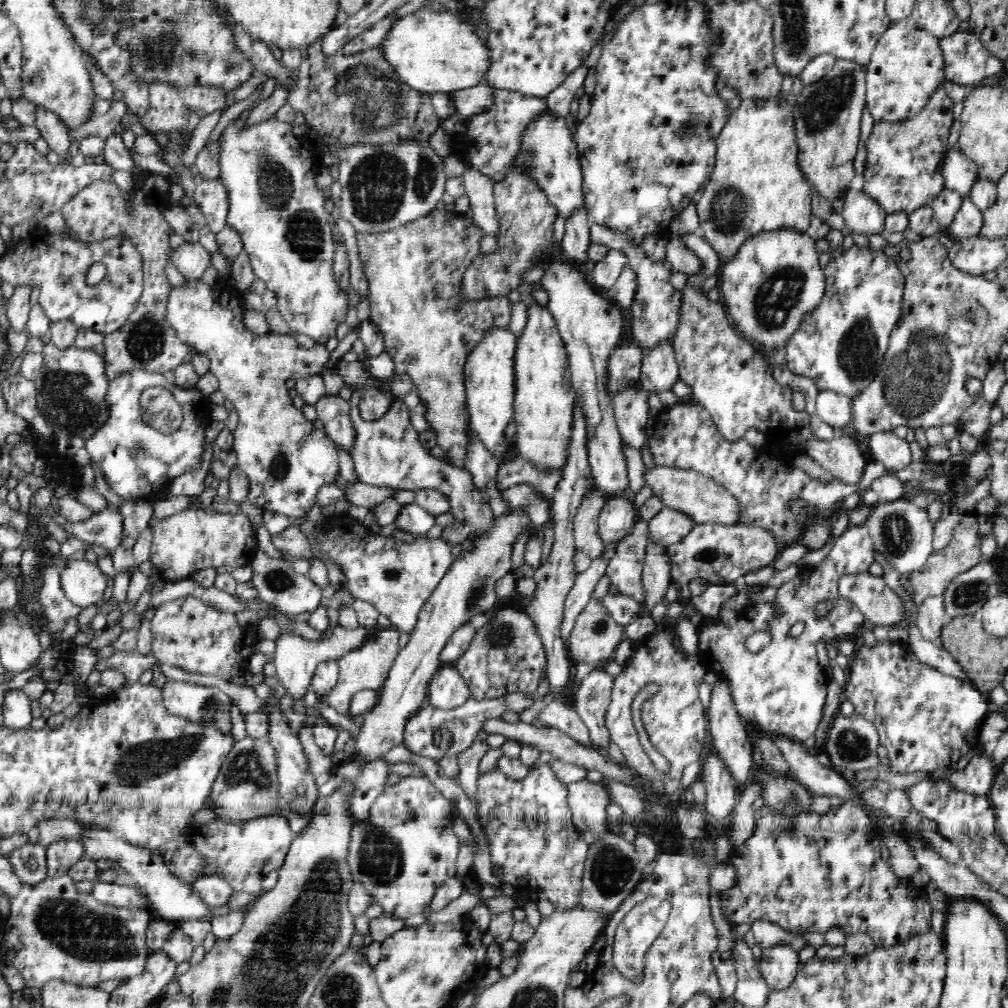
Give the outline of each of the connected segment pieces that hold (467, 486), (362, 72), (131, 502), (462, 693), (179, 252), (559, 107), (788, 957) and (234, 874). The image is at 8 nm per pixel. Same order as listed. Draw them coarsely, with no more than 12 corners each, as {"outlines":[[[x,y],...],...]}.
{"outlines":[[[404,401],[375,421],[350,416],[359,483],[434,489],[455,521],[490,531],[495,516],[468,471],[420,445]],[[380,48],[302,52],[287,102],[324,148],[428,142],[431,93]],[[146,499],[116,508],[123,517],[121,546],[132,550],[153,518]],[[442,666],[427,690],[427,704],[442,710],[471,697],[464,677]],[[185,242],[168,262],[190,281],[212,266],[212,255],[199,242]],[[584,64],[546,96],[547,108],[566,117],[582,92],[589,68]],[[792,946],[762,950],[759,970],[771,990],[794,983],[799,954]],[[276,813],[217,817],[190,845],[236,892],[258,894],[294,837]]]}

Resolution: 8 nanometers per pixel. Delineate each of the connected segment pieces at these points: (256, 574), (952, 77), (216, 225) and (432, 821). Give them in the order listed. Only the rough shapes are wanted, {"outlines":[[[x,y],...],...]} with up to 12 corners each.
{"outlines":[[[256,551],[258,598],[288,616],[315,612],[322,589],[286,561]],[[970,32],[939,40],[945,80],[978,84],[1005,69]],[[203,179],[193,193],[216,234],[226,227],[229,198],[219,179]],[[426,778],[351,830],[353,879],[405,920],[456,876],[457,813]]]}

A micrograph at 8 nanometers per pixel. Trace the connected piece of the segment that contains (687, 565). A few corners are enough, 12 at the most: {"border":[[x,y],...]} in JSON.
{"border":[[703,523],[666,547],[678,589],[772,565],[783,551],[758,526]]}

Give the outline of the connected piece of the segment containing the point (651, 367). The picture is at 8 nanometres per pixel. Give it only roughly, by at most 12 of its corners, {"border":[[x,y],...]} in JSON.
{"border":[[670,341],[643,355],[639,380],[655,393],[680,381]]}

